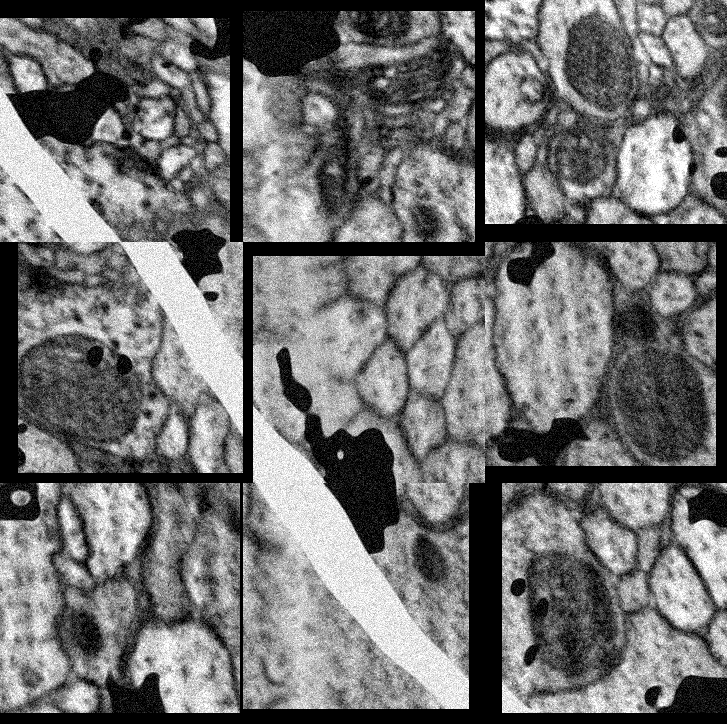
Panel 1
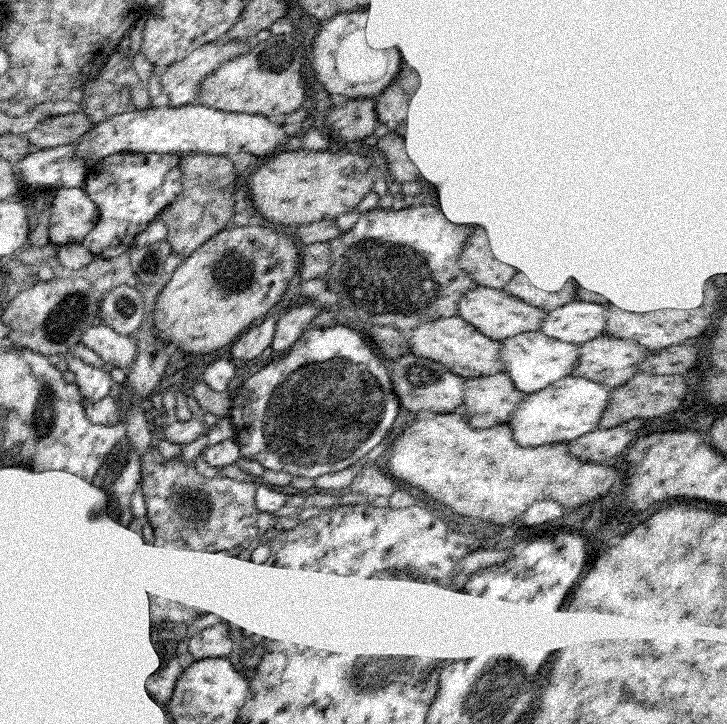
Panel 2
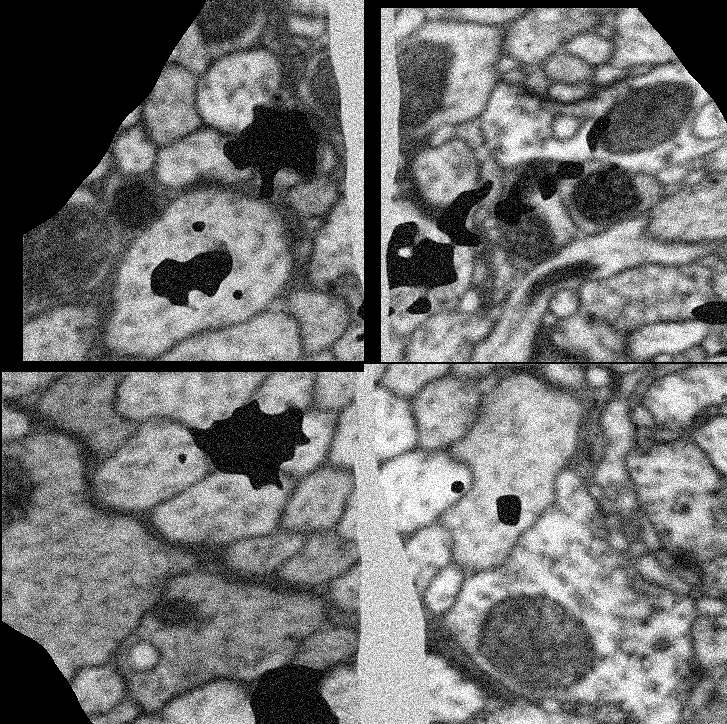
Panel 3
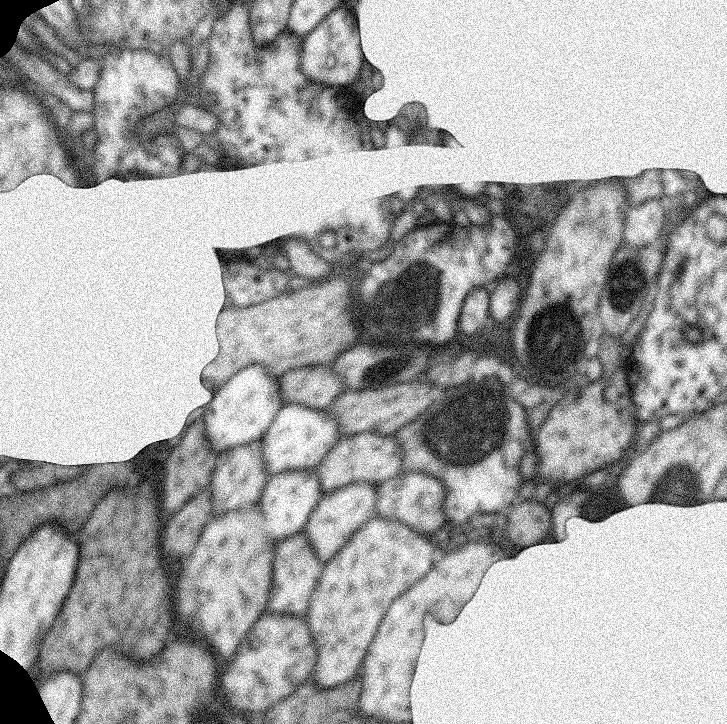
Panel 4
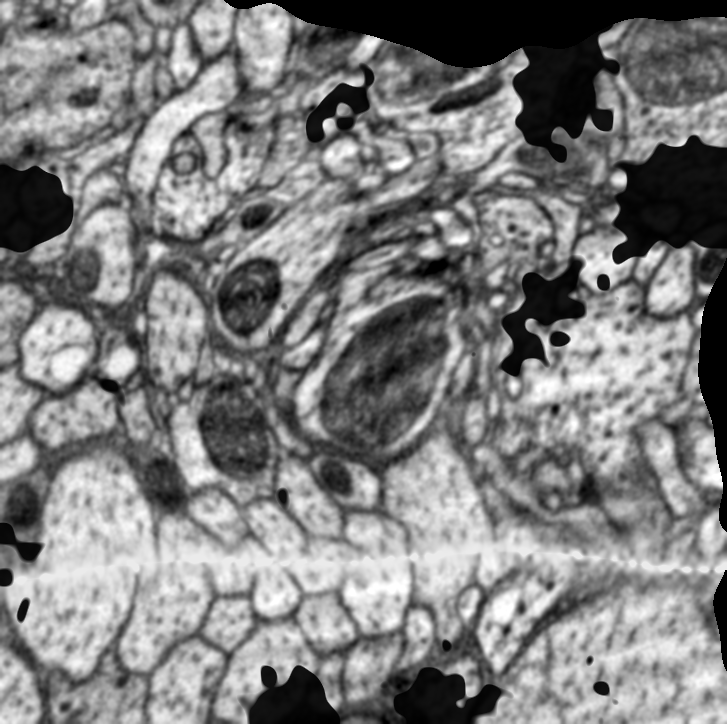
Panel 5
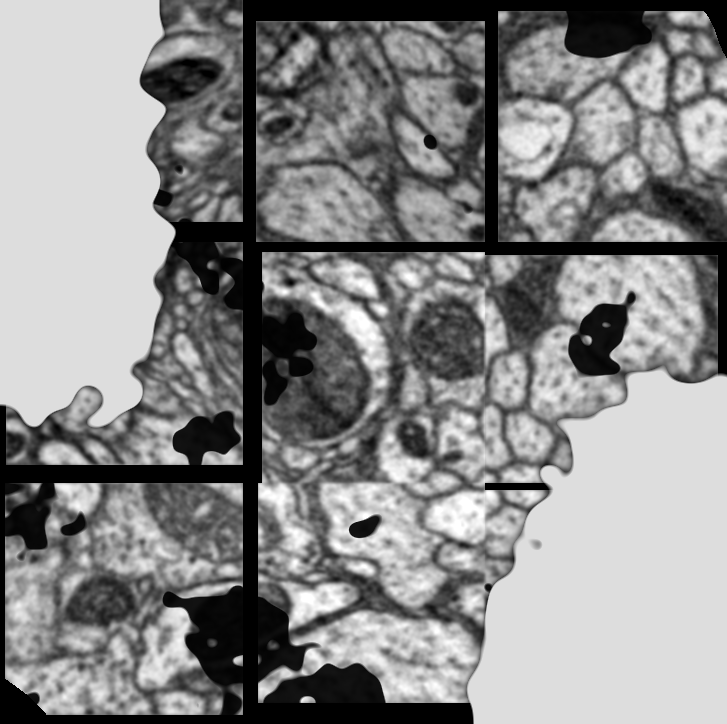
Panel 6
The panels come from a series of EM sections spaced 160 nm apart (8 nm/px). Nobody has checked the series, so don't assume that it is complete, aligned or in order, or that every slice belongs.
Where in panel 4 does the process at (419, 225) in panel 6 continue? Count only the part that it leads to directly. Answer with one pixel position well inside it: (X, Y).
(588, 428)

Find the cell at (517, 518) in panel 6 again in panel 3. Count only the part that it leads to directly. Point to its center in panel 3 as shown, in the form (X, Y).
(322, 493)

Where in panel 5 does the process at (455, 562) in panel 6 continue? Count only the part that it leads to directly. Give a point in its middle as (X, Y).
(420, 625)

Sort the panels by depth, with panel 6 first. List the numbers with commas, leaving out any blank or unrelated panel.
6, 2, 5, 4, 1, 3

